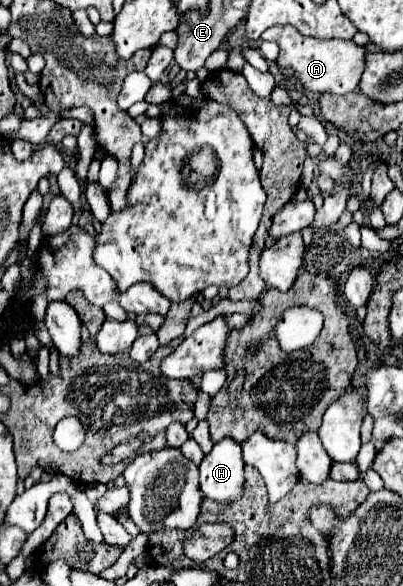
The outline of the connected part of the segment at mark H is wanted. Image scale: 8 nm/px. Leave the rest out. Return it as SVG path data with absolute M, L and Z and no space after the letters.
M229 438L213 444L213 450L205 454L199 464L199 488L205 498L215 502L237 502L241 498L241 490L245 490L245 462L241 454L241 444Z

